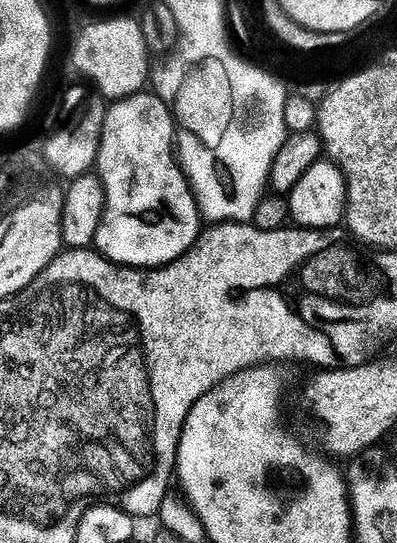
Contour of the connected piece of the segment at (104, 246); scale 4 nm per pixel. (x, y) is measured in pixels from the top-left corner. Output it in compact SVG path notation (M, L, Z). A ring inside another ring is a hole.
M155 94L127 96L109 107L100 139L100 153L96 159L98 175L104 183L106 206L95 247L113 264L145 270L169 264L188 251L202 231L196 195L178 163L177 129L169 105Z

